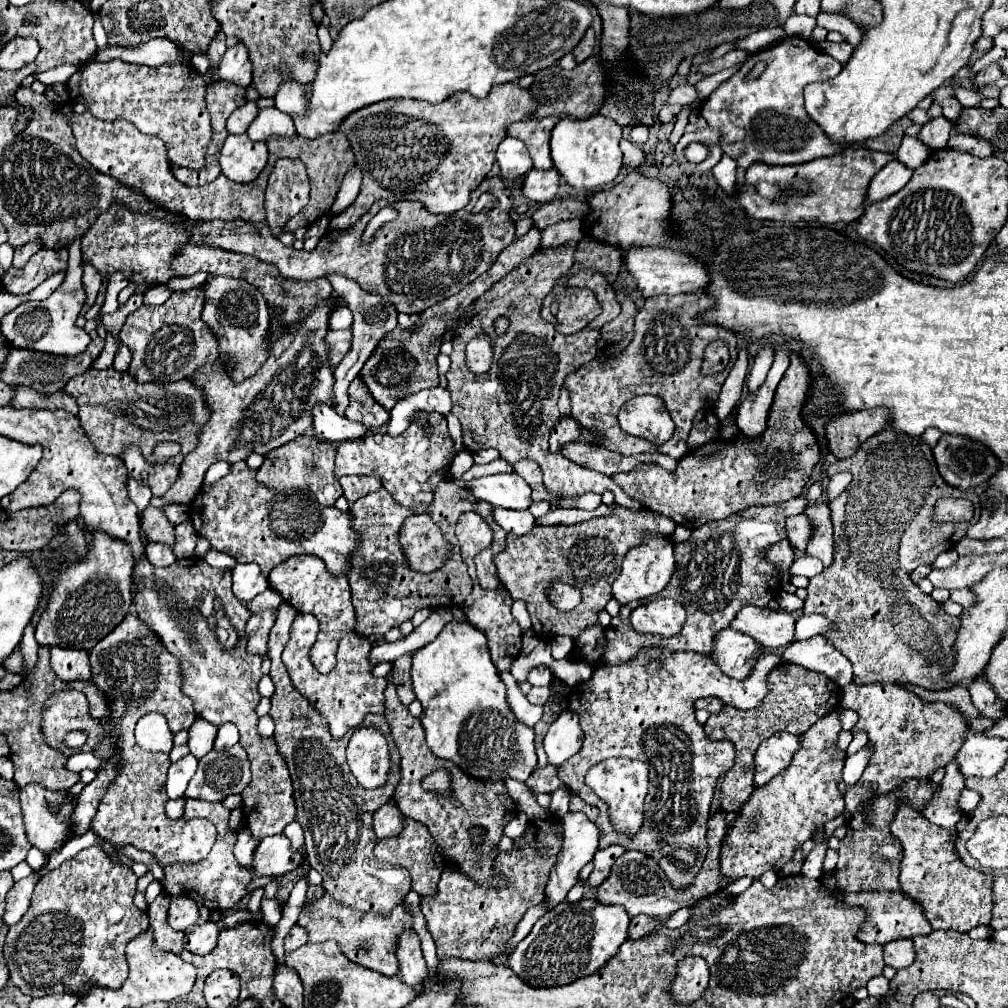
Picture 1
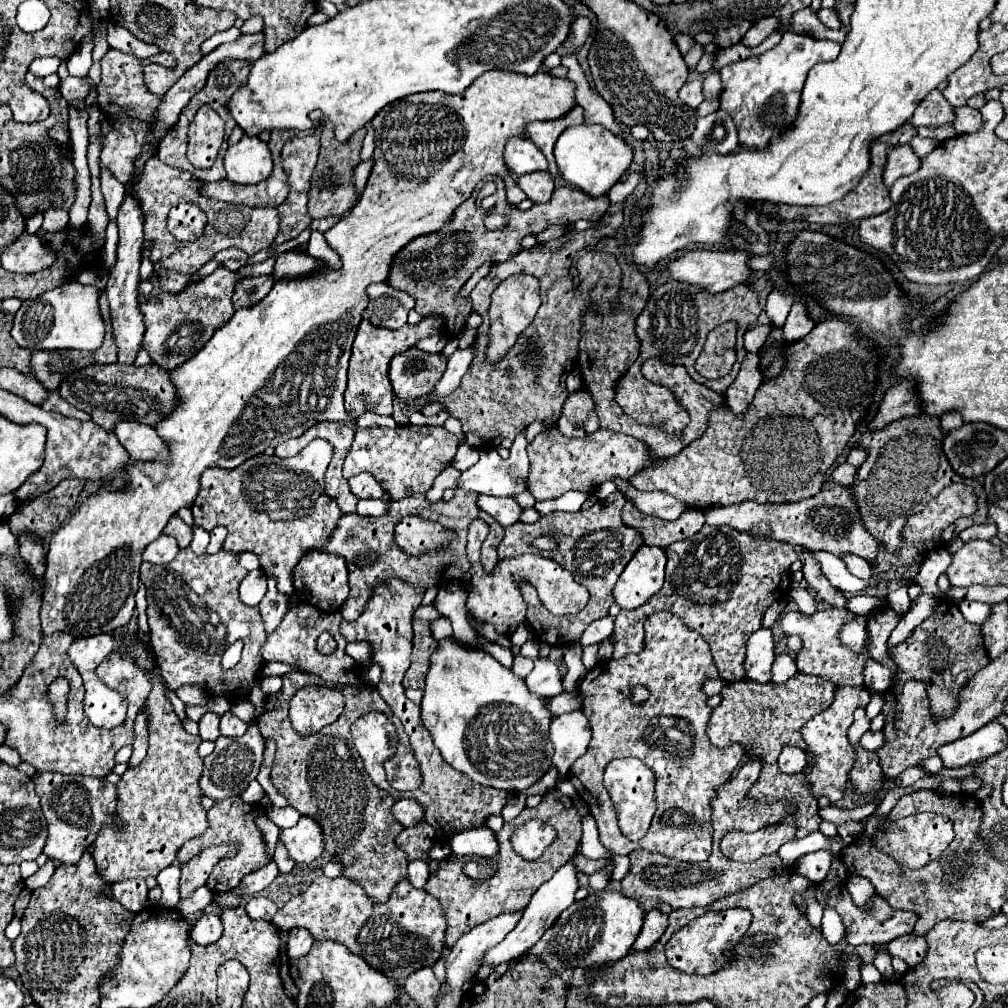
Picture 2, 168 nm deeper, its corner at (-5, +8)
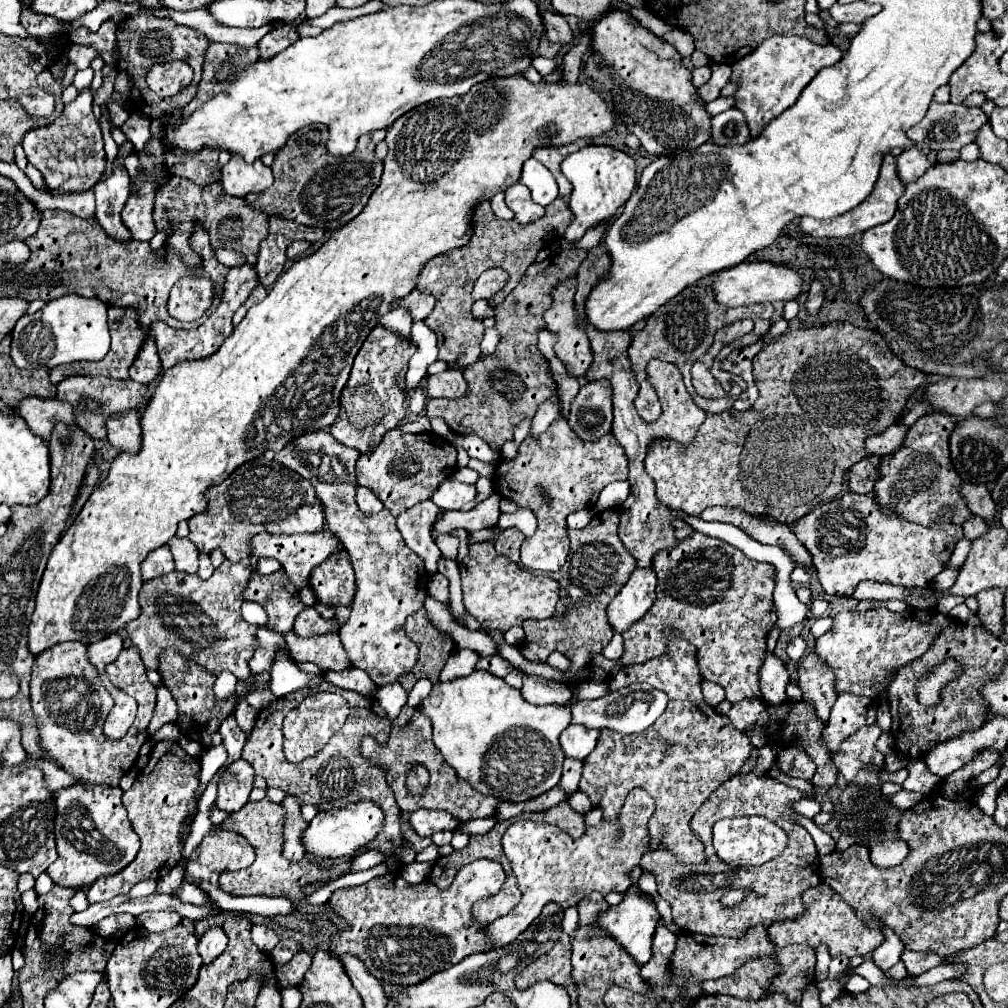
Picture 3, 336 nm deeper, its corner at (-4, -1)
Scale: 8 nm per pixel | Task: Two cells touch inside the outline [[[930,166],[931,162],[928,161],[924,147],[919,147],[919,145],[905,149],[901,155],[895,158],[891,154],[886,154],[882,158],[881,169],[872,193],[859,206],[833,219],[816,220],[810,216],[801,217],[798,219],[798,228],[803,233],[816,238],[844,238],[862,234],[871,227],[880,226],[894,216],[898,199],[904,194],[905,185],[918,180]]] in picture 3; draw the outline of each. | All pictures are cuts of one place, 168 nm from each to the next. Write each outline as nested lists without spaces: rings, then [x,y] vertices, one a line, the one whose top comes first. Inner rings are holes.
[[[919,145],[905,149],[895,160],[898,178],[905,185],[918,180],[931,166],[924,147]]]
[[[886,154],[882,158],[881,169],[872,193],[859,206],[833,219],[816,220],[810,216],[801,217],[798,219],[798,228],[803,233],[816,238],[844,238],[854,234],[862,234],[871,227],[880,226],[892,219],[898,199],[904,194],[904,190],[905,184],[900,181],[896,171],[896,160],[891,154]]]

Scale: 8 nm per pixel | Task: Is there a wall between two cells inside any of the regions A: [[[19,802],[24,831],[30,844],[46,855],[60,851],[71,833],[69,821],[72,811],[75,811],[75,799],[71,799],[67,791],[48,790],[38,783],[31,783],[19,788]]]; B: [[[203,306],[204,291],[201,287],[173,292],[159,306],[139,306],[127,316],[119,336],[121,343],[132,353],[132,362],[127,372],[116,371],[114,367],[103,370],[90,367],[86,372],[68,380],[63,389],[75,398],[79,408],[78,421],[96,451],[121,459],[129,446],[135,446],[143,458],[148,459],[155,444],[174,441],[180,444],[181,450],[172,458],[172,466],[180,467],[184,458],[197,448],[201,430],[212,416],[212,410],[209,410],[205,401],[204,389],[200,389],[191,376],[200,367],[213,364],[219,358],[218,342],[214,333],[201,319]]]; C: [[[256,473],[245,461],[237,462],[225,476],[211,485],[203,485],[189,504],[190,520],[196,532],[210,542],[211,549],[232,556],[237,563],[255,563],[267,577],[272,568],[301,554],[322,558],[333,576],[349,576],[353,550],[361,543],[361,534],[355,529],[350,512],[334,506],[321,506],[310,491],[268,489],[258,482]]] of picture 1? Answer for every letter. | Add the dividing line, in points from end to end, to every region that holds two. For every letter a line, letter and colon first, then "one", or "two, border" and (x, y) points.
A: one
B: two, border (127, 371), (139, 383), (167, 383), (186, 377), (190, 379)
C: one

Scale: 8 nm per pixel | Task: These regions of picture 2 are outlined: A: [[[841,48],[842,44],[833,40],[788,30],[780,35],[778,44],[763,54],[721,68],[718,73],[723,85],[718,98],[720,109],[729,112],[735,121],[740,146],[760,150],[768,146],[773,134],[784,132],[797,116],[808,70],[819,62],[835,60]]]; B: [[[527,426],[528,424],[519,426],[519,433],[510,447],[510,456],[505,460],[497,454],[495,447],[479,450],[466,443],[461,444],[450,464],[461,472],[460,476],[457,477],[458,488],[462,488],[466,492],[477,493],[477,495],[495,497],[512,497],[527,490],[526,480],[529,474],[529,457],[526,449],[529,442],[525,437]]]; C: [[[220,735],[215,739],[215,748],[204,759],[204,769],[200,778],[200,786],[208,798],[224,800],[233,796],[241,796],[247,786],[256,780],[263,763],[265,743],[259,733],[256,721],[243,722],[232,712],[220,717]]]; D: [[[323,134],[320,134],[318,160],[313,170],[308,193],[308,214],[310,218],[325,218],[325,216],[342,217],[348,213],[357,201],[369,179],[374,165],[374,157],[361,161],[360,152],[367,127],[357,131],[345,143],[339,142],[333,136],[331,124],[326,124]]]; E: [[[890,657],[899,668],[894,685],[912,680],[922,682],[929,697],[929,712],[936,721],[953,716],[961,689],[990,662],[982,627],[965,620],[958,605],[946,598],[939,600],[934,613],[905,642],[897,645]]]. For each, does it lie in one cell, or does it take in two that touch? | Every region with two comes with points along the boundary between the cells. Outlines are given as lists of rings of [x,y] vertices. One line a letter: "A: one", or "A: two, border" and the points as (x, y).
A: one
B: two, border (479, 450), (479, 456), (474, 464), (461, 472)
C: two, border (249, 723), (245, 732), (236, 737), (220, 735)
D: two, border (361, 161), (353, 169), (352, 174), (352, 183), (359, 195)
E: one

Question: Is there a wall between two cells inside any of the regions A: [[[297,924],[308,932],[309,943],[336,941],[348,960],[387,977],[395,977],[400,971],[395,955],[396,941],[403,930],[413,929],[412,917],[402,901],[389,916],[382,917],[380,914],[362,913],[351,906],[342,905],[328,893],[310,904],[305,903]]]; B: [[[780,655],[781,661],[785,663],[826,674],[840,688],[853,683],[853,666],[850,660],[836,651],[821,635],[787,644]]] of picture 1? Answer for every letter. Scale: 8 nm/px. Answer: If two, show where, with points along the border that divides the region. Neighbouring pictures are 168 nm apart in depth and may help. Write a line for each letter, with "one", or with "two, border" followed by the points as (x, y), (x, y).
A: one
B: one

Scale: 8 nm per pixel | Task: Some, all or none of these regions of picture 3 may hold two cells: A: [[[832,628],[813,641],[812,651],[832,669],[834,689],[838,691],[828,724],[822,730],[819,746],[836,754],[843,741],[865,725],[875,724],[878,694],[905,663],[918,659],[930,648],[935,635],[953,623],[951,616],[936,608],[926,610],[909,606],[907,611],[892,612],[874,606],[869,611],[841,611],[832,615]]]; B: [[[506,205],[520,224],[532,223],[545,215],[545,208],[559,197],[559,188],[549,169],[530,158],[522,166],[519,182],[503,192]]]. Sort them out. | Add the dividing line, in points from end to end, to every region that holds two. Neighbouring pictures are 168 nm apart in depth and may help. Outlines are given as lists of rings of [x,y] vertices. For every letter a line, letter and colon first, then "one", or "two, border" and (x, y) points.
A: two, border (838, 692), (847, 691), (875, 699)
B: two, border (518, 182), (521, 182), (529, 190), (531, 197), (536, 202), (545, 207)

